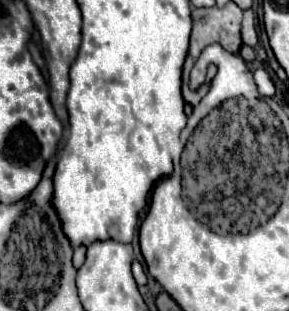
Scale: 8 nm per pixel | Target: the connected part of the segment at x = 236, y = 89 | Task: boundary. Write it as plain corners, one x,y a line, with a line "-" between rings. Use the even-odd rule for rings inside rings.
218,43
208,45
208,47
202,51
200,59
196,61
196,65
194,65
194,69
192,69
192,75
190,75
190,85
192,85
192,89
198,89
198,87
202,85
204,75
206,75
206,67
208,67
210,63
214,63
214,65
218,67
218,73
216,73
216,77
214,77
214,81
212,81
212,89
208,91
208,95
200,101
198,107
194,107
192,115
188,117
186,129
196,129
196,125
198,125
212,109
220,107
220,105
222,105
224,101
228,101
228,99
252,97
252,95
256,95
256,85
254,85
254,79
252,79
252,71
246,67
246,63
240,59
240,55
234,55
234,53
224,51

